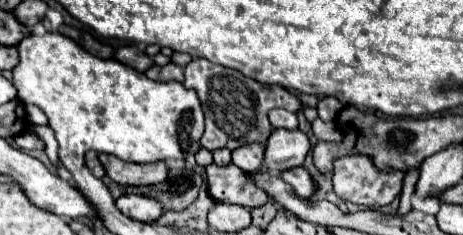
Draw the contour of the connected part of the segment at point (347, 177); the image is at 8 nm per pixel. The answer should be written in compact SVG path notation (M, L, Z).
M350 154L334 160L334 192L342 200L362 204L368 208L382 208L392 204L392 200L402 190L404 172L400 170L380 170L368 154Z

